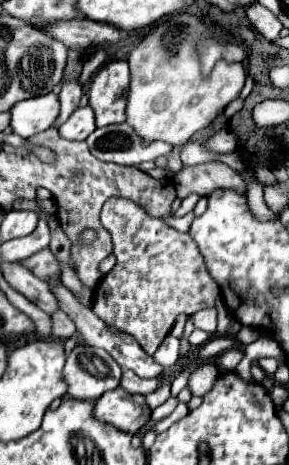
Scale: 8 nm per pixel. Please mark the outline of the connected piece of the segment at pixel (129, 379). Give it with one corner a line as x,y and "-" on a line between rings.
124,371
120,387
132,395
148,395
152,391
156,391
158,387
158,379
140,379
138,375
134,375
132,371

